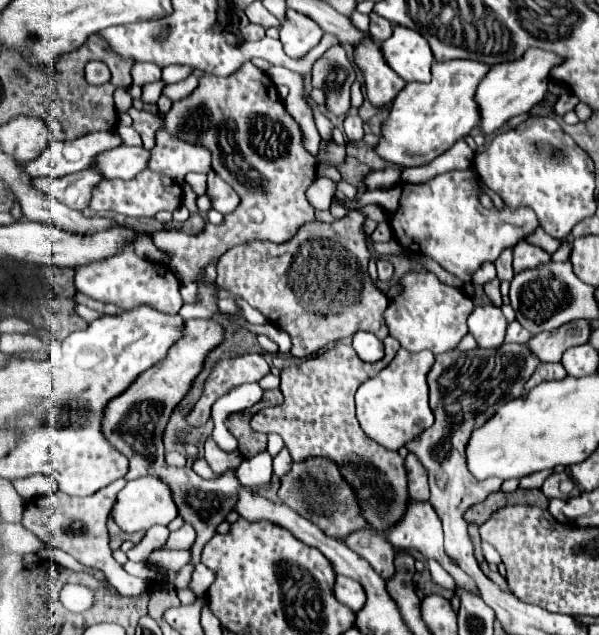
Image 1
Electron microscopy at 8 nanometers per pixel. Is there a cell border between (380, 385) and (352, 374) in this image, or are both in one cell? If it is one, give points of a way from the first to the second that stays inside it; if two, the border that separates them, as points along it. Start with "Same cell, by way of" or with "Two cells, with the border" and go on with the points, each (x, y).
Two cells, with the border (398, 452), (387, 450), (365, 434), (356, 417), (354, 397), (361, 384), (374, 378), (381, 370), (384, 370), (402, 347)

